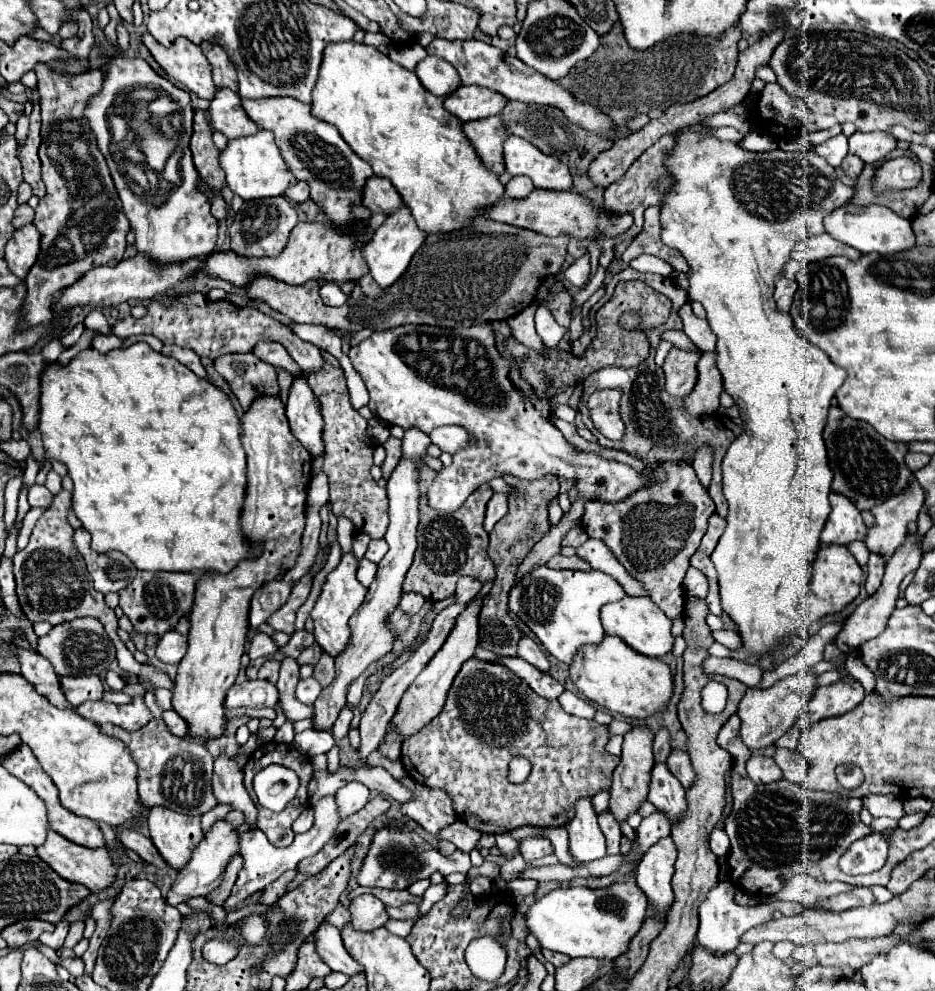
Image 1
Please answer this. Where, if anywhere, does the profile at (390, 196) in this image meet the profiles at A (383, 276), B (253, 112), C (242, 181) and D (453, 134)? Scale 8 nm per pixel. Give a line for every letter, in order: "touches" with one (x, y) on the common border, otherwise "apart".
A: touches (396, 210)
B: touches (362, 187)
C: apart
D: touches (390, 183)

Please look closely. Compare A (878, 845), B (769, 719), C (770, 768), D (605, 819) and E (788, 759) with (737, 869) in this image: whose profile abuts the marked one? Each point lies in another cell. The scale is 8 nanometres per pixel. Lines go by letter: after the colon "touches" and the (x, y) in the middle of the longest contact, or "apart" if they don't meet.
A: touches (846, 851)
B: touches (740, 736)
C: touches (752, 780)
D: apart
E: touches (792, 781)

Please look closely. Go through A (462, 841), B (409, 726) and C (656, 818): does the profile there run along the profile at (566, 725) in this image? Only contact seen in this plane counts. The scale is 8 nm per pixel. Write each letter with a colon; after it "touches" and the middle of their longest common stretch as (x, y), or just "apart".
A: touches (469, 825)
B: touches (444, 700)
C: apart

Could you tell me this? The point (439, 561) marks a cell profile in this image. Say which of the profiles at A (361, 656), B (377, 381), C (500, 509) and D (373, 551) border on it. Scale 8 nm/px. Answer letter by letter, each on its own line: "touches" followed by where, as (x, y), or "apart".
A: touches (416, 546)
B: touches (460, 506)
C: touches (484, 514)
D: apart

